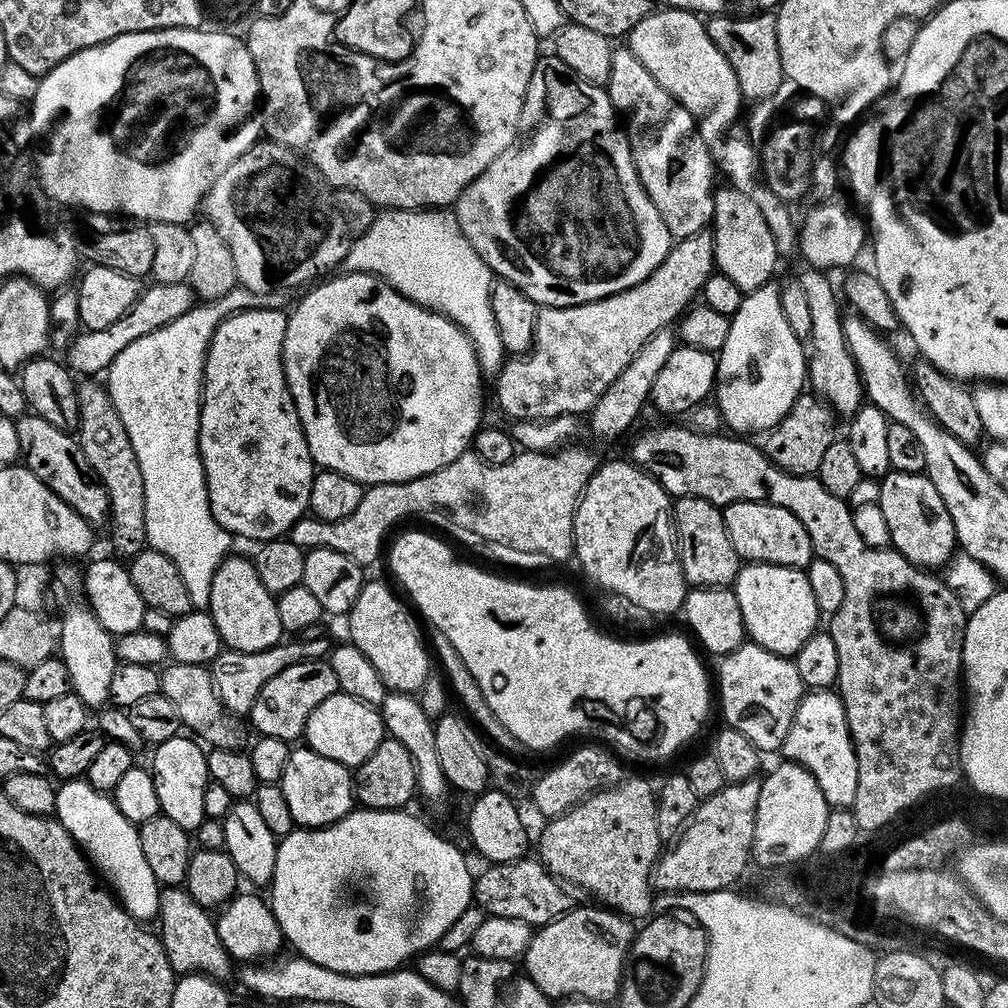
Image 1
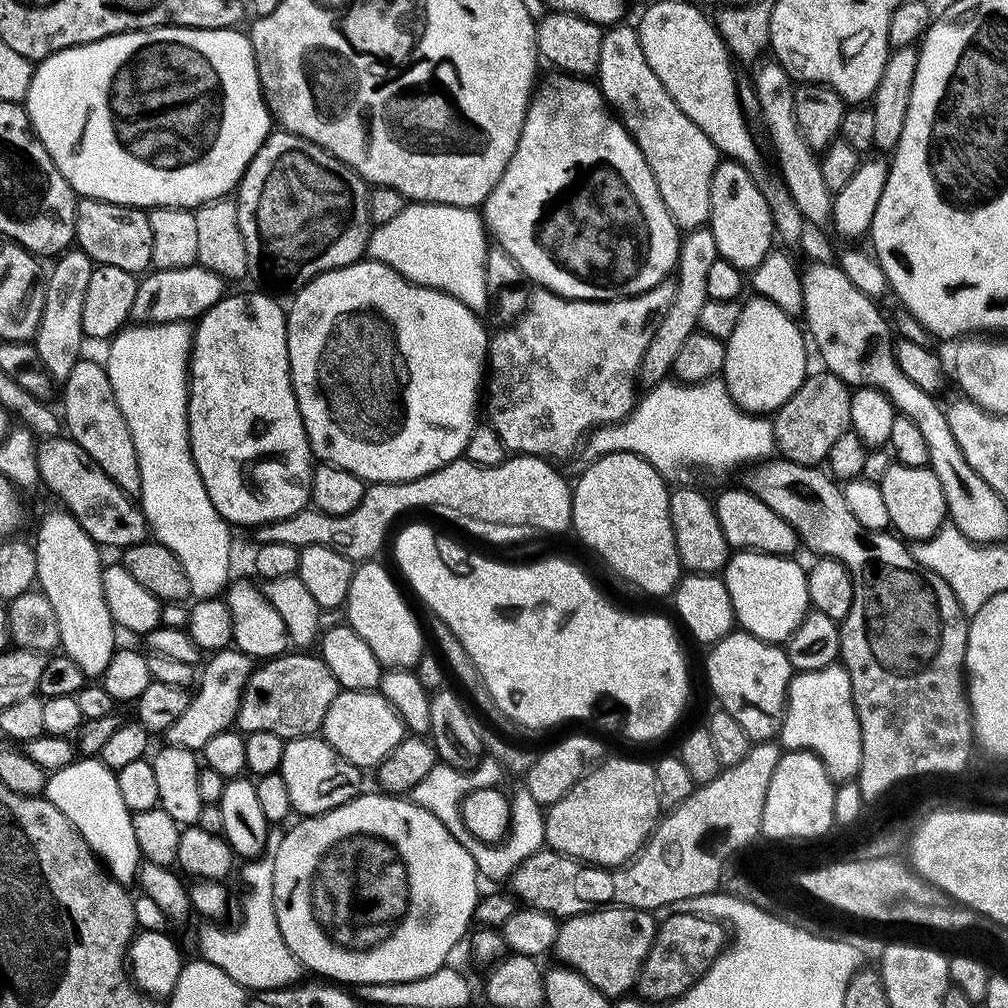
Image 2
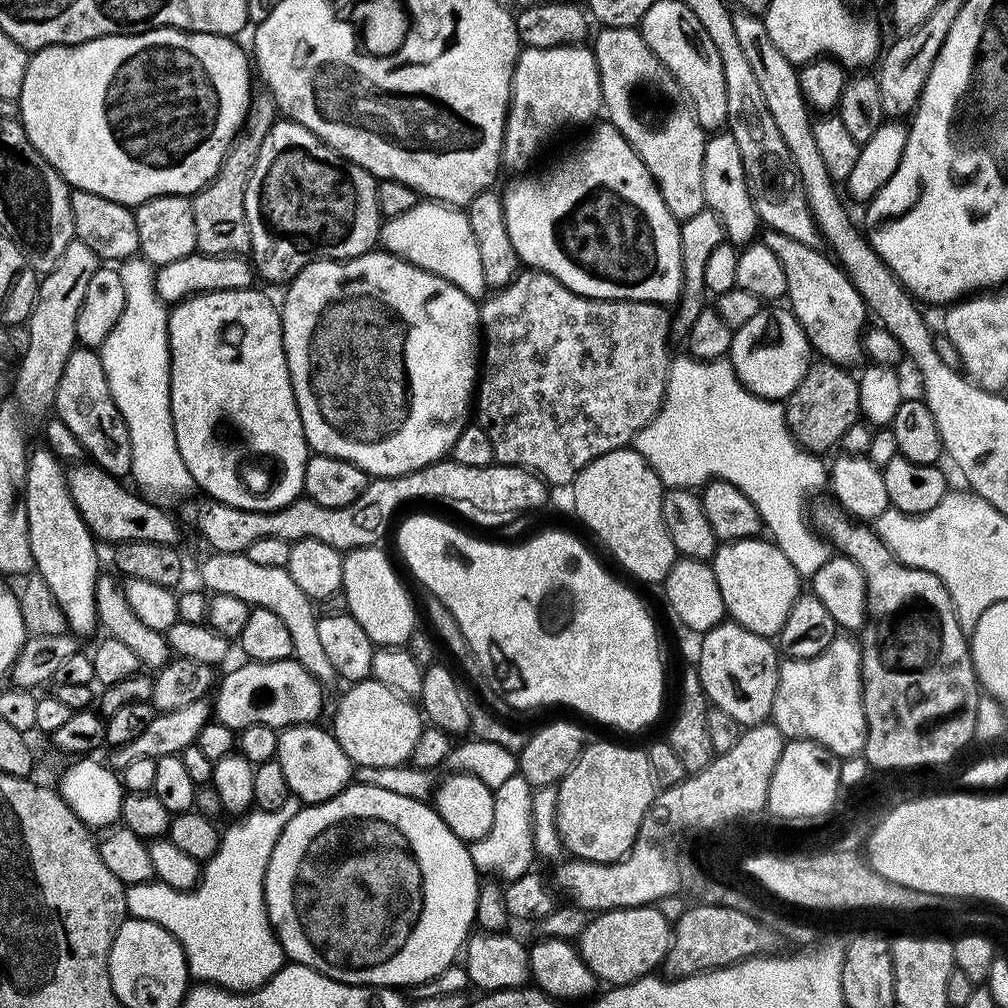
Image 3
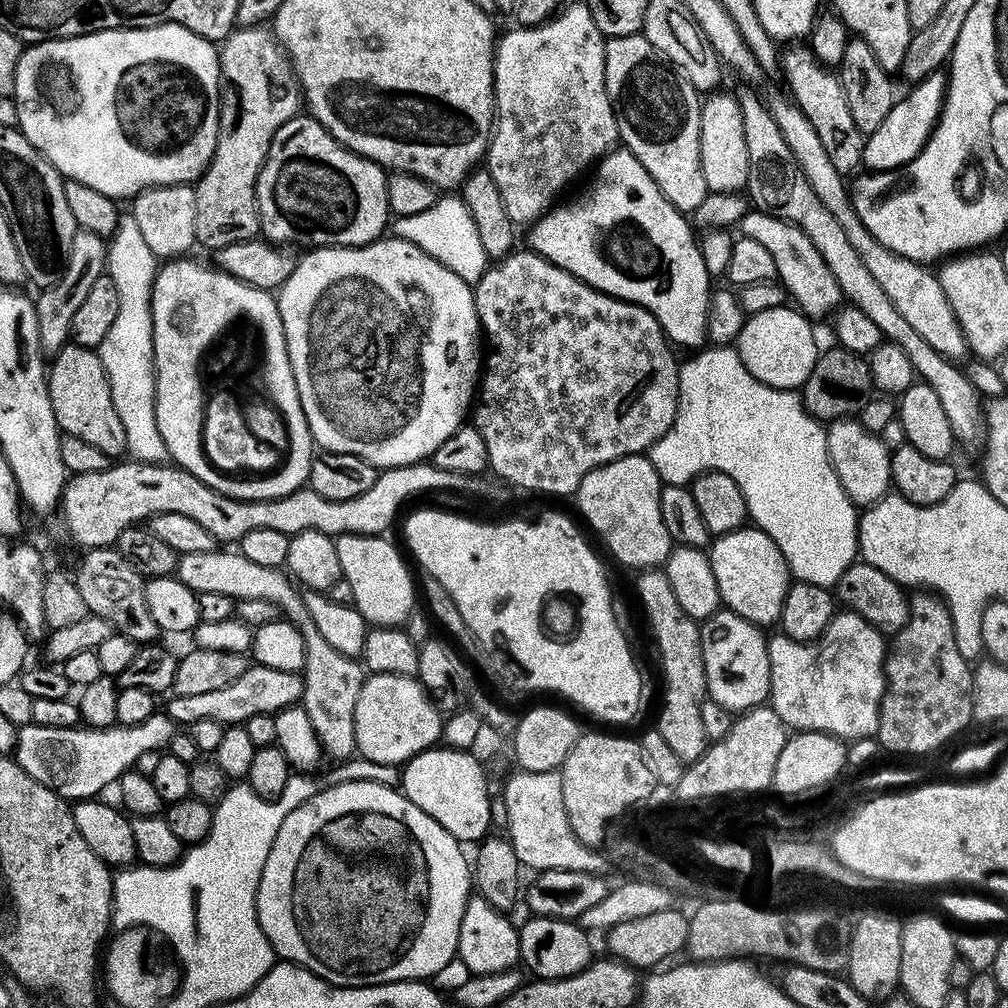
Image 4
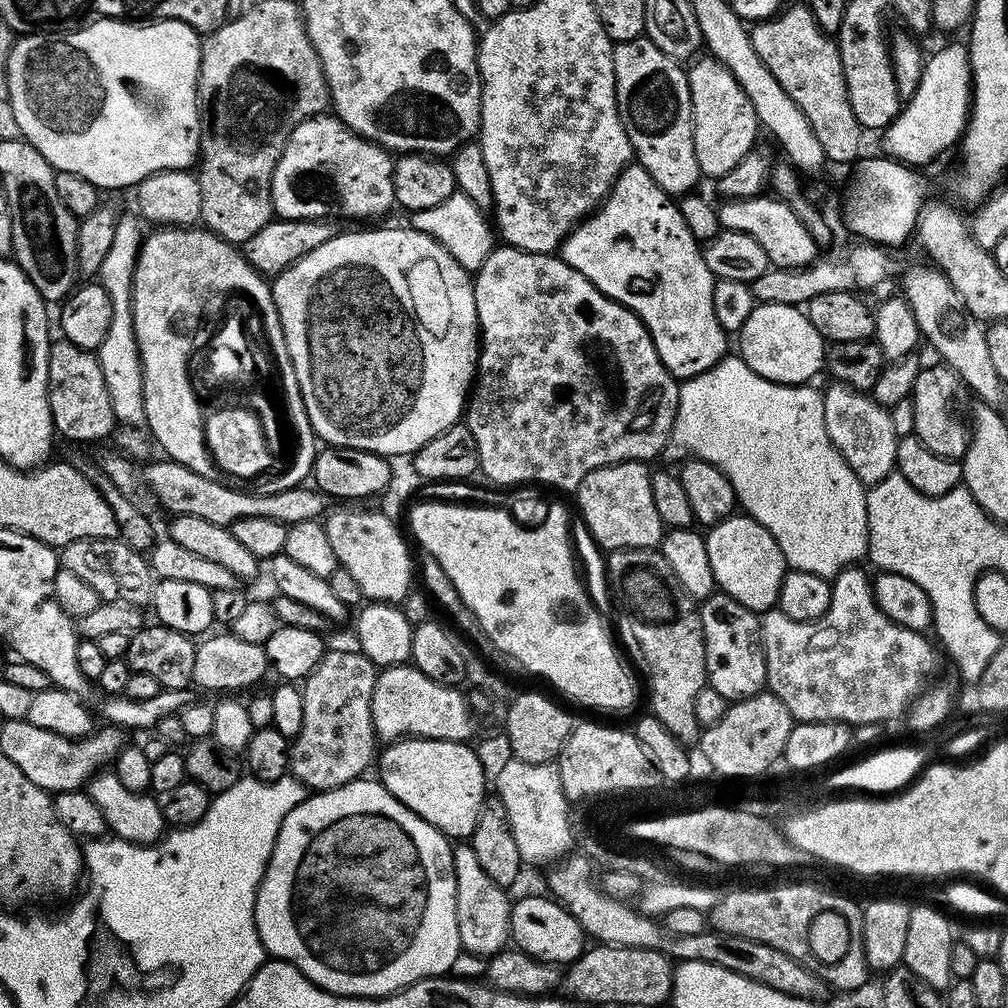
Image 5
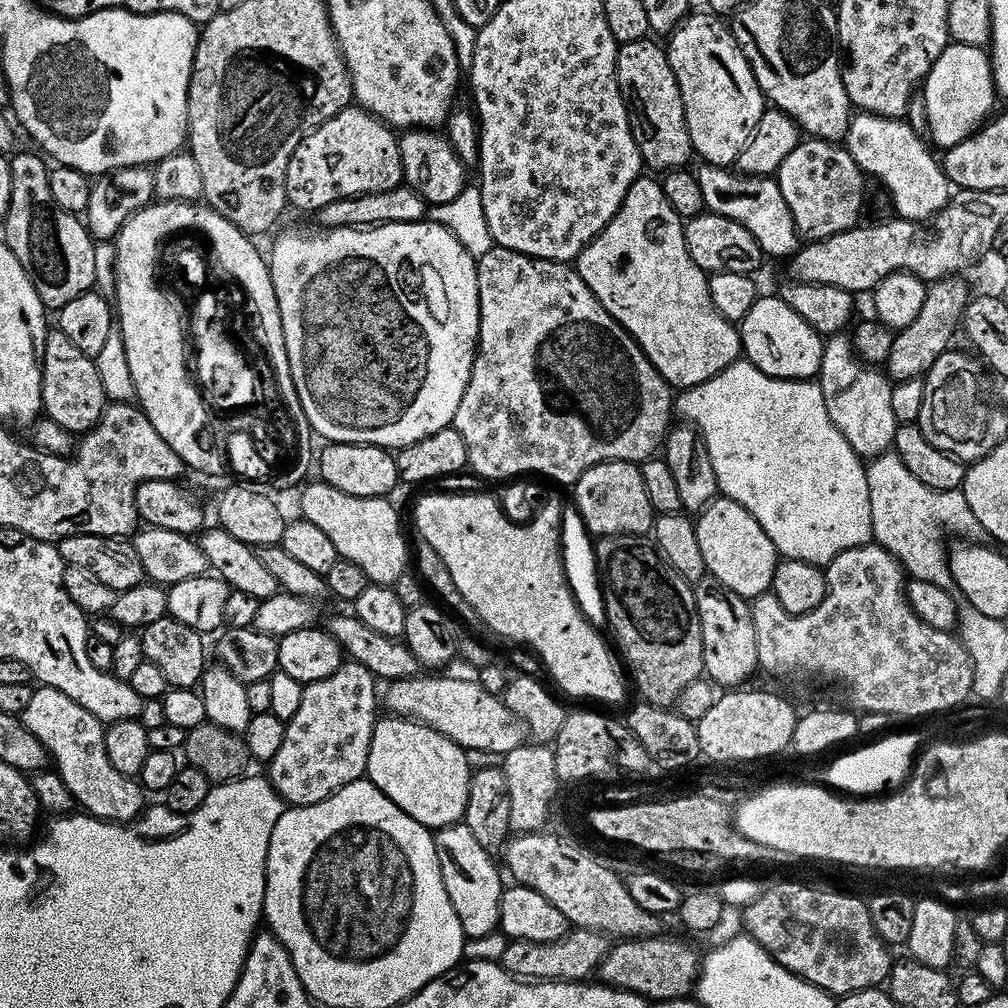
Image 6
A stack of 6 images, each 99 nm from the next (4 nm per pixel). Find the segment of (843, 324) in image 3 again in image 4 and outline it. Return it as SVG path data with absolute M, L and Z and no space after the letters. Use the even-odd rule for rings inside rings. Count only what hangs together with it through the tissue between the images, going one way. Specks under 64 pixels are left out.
M749 210L739 222L738 232L743 239L762 242L762 246L766 246L766 250L770 250L779 283L783 284L785 293L791 299L792 296L796 299L795 307L805 316L815 318L815 316L826 315L825 317L827 317L830 310L841 307L840 287L834 274L830 274L830 266L826 266L826 262L822 262L822 254L818 254L818 250L814 250L814 242L810 242L810 238L806 238L806 234L802 234L802 230L798 230L798 226L794 226L782 218L774 218L765 212Z

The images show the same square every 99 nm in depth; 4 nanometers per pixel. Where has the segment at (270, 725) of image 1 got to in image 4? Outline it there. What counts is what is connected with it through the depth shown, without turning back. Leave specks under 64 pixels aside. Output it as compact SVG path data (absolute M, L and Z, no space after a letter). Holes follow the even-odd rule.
M253 663L230 686L222 686L219 690L210 690L206 694L173 695L166 707L166 715L177 725L187 726L202 718L210 718L225 726L240 726L245 720L254 718L254 714L266 712L275 714L284 708L299 705L304 698L304 678L299 672L286 670L270 670L270 666Z

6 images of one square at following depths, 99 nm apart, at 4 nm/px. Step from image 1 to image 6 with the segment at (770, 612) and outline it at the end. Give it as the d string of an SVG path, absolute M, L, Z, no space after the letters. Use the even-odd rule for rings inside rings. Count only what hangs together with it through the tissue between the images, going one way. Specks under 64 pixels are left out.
M717 498L705 506L703 512L695 517L694 523L707 575L718 578L718 582L722 582L722 586L730 586L730 590L734 590L734 594L745 598L765 595L771 589L778 559L776 547L774 542L770 542L766 530L762 530L762 526L758 526L758 522L741 504L727 498Z

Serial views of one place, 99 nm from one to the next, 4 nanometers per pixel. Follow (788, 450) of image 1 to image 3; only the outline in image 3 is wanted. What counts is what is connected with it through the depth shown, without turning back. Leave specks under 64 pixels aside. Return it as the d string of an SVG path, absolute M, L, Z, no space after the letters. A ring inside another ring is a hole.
M820 358L809 363L802 382L783 401L784 417L788 428L797 444L806 452L813 454L825 454L832 447L836 448L846 430L854 426L861 419L860 415L860 382L855 375L851 376L849 369L842 364L832 364L830 361Z

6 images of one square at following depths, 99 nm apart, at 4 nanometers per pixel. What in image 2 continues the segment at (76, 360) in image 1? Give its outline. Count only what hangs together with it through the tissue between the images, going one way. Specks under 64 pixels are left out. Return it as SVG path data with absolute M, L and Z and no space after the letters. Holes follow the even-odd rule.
M195 263L181 268L157 268L149 271L138 283L138 294L134 294L131 319L137 324L183 324L195 322L226 295L226 281L223 276L214 274Z

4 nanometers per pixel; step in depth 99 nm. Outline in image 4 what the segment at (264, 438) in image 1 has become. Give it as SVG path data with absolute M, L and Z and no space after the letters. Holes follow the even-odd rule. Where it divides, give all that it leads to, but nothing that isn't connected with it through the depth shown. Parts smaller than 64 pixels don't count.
M172 258L167 261L168 264L164 269L161 267L155 273L152 282L152 341L154 342L154 354L152 361L156 367L156 425L158 426L158 434L162 434L162 442L166 442L166 450L170 457L171 463L177 468L185 468L190 474L194 474L194 478L198 478L206 486L210 486L214 490L218 490L218 494L226 494L235 500L277 500L286 494L290 494L300 487L297 484L278 484L276 478L272 476L270 466L266 468L222 468L220 474L216 476L216 472L212 472L212 468L208 468L208 464L204 464L204 456L200 456L200 430L206 428L208 422L208 410L212 406L212 402L218 396L230 396L236 392L254 392L256 394L256 408L264 420L264 434L268 440L276 440L276 434L310 434L308 423L306 422L306 414L302 410L302 402L298 398L298 386L294 382L294 370L290 366L290 354L286 346L286 334L282 326L282 318L280 311L276 305L277 297L272 292L267 292L261 288L250 291L246 288L236 286L228 300L228 288L235 285L235 280L230 274L220 271L215 266L207 268L204 264L199 264L196 260L188 260L192 258Z

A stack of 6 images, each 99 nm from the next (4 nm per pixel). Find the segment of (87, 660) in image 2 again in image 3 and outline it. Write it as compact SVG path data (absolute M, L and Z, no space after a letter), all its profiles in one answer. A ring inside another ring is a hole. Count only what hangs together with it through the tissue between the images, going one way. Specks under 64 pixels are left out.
M33 451L28 458L25 504L29 518L30 550L35 571L58 598L58 604L68 619L69 629L77 637L83 638L98 628L96 580L102 574L100 560L96 557L98 544L70 498L65 465L51 451L43 451Z

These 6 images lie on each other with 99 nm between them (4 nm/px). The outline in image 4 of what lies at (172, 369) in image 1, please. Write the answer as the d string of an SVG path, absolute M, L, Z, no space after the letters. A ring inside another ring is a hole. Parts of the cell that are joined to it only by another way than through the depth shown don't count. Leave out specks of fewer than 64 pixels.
M131 214L117 219L116 233L108 240L108 267L106 274L118 289L118 318L114 318L106 338L98 349L106 378L110 382L110 394L114 398L114 410L122 418L122 430L126 430L128 452L137 461L159 464L169 459L166 442L158 434L156 425L156 367L152 361L152 282L144 268L155 269L158 264L150 245L142 239L138 222Z

